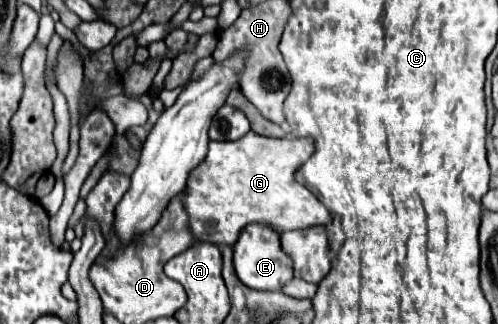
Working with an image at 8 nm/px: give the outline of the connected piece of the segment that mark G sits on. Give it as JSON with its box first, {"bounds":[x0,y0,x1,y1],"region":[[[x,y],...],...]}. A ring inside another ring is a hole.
{"bounds":[183,131,329,245],"region":[[[253,131],[237,141],[211,141],[207,157],[191,171],[183,197],[195,239],[233,245],[249,223],[269,223],[279,233],[329,225],[329,209],[307,187],[295,181],[295,173],[313,151],[311,137],[273,139]]]}

